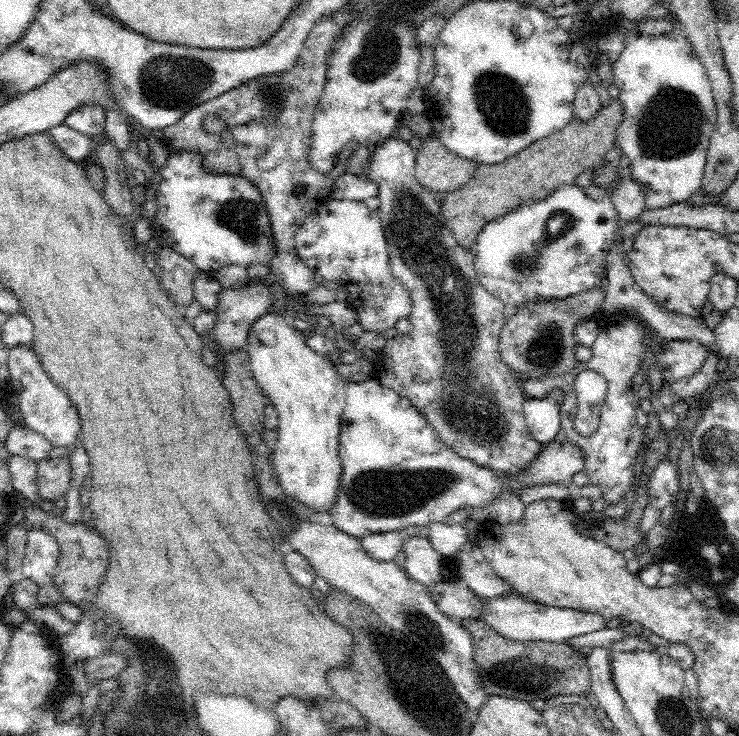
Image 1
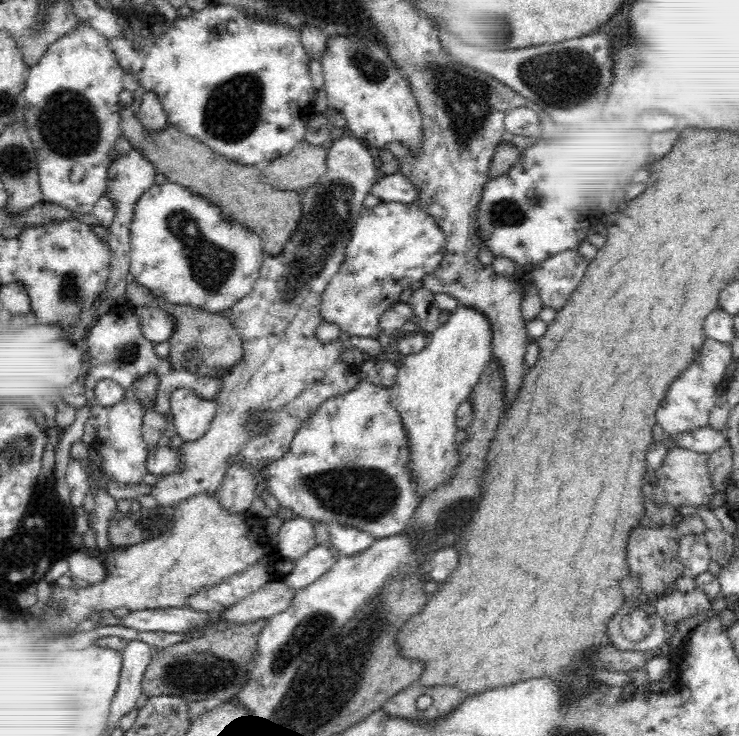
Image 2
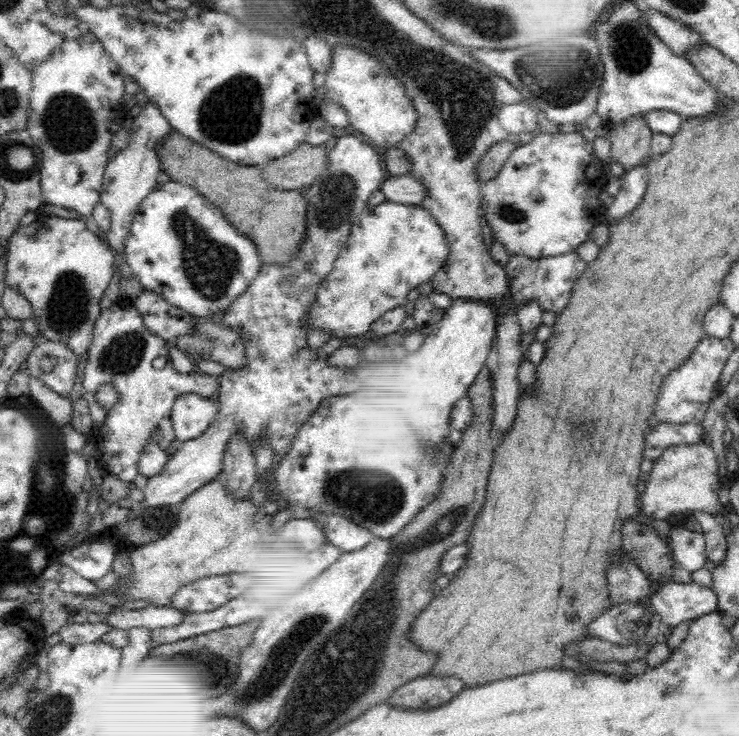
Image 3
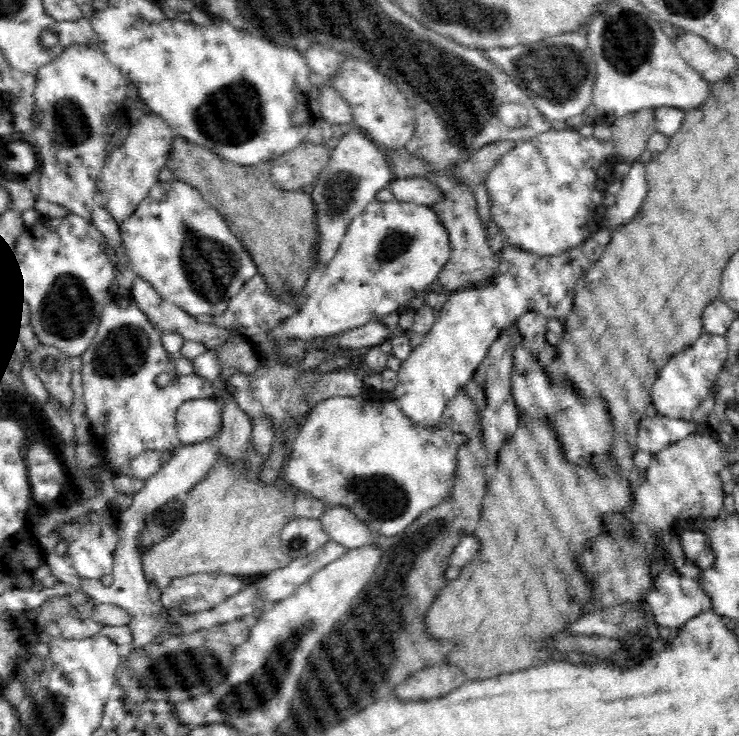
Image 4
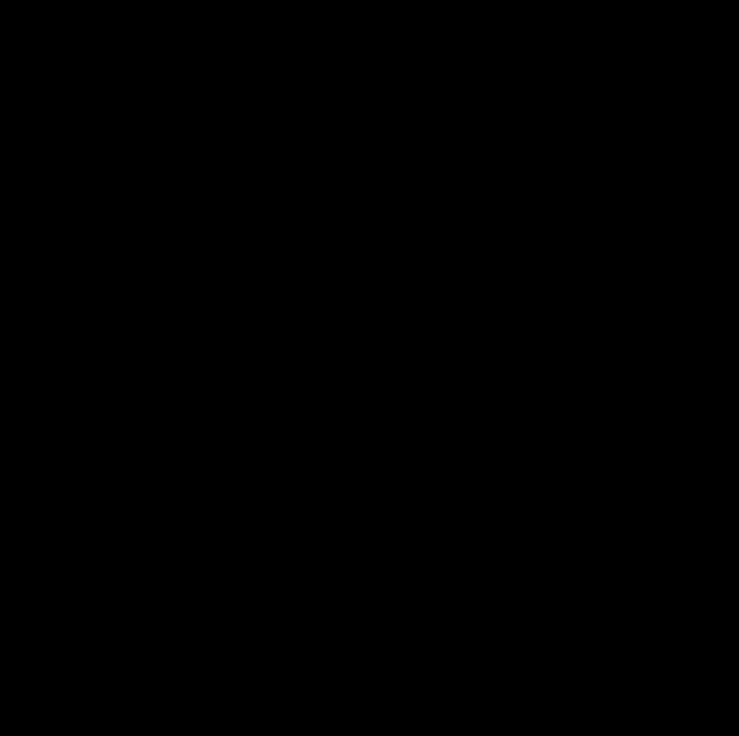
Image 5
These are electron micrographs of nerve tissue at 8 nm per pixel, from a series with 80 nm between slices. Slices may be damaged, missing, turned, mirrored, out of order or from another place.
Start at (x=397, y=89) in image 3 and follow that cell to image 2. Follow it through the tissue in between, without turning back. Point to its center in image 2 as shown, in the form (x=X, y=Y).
(x=362, y=82)

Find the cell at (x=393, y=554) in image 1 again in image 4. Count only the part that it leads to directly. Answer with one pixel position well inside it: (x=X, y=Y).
(x=341, y=526)

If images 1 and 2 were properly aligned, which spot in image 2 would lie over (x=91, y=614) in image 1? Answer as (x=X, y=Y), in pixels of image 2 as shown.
(x=647, y=614)

